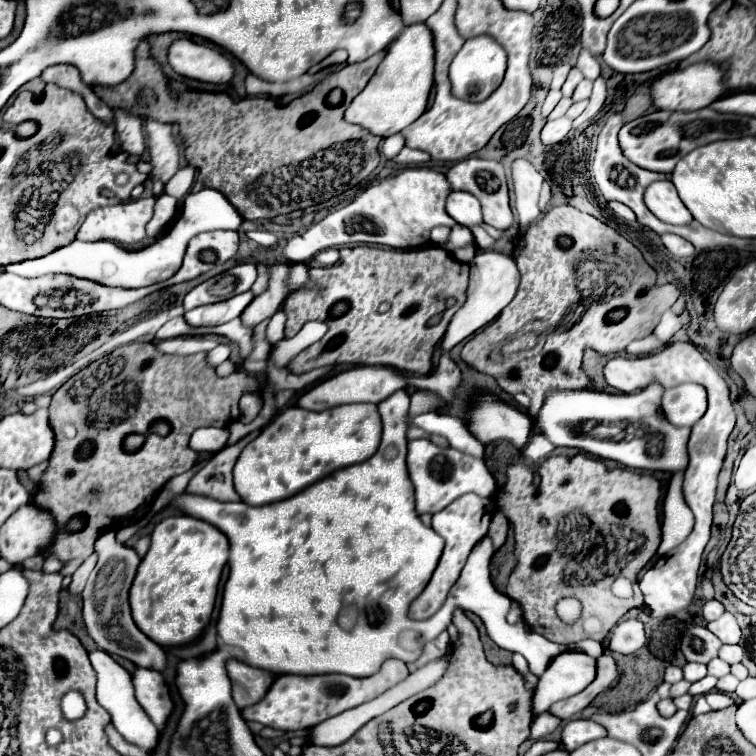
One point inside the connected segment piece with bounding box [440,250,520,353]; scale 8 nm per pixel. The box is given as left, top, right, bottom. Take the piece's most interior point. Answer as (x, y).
(494, 278)

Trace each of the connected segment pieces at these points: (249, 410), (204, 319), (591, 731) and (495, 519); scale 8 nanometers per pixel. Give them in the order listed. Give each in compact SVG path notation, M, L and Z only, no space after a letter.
M244 394L239 400L239 409L240 409L240 422L244 424L250 424L258 412L262 408L262 398L260 396L250 396L250 394Z
M252 290L238 294L236 298L228 298L218 304L208 304L208 306L198 306L196 310L190 310L184 314L184 320L190 326L216 326L224 324L236 316L242 314L242 310L252 302L254 294Z
M570 720L566 724L566 728L562 730L562 744L566 740L566 750L572 752L578 746L582 746L586 742L592 742L592 740L598 740L598 738L604 738L604 736L606 736L604 726L600 726L596 722L590 722L590 720Z
M496 510L494 516L492 516L492 526L488 530L488 536L492 538L494 542L494 548L500 548L506 540L506 532L508 532L508 520Z

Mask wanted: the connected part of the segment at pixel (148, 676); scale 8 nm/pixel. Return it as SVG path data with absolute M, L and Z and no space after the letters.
M136 668L132 682L136 688L136 700L140 702L148 718L156 724L156 728L162 732L174 710L174 704L172 704L172 698L168 694L168 686L162 674L156 674L154 670Z

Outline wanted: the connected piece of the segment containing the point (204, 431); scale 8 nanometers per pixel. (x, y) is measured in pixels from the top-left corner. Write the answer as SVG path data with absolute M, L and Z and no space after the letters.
M198 428L192 433L189 446L196 452L215 453L220 451L228 442L228 430L226 428Z

